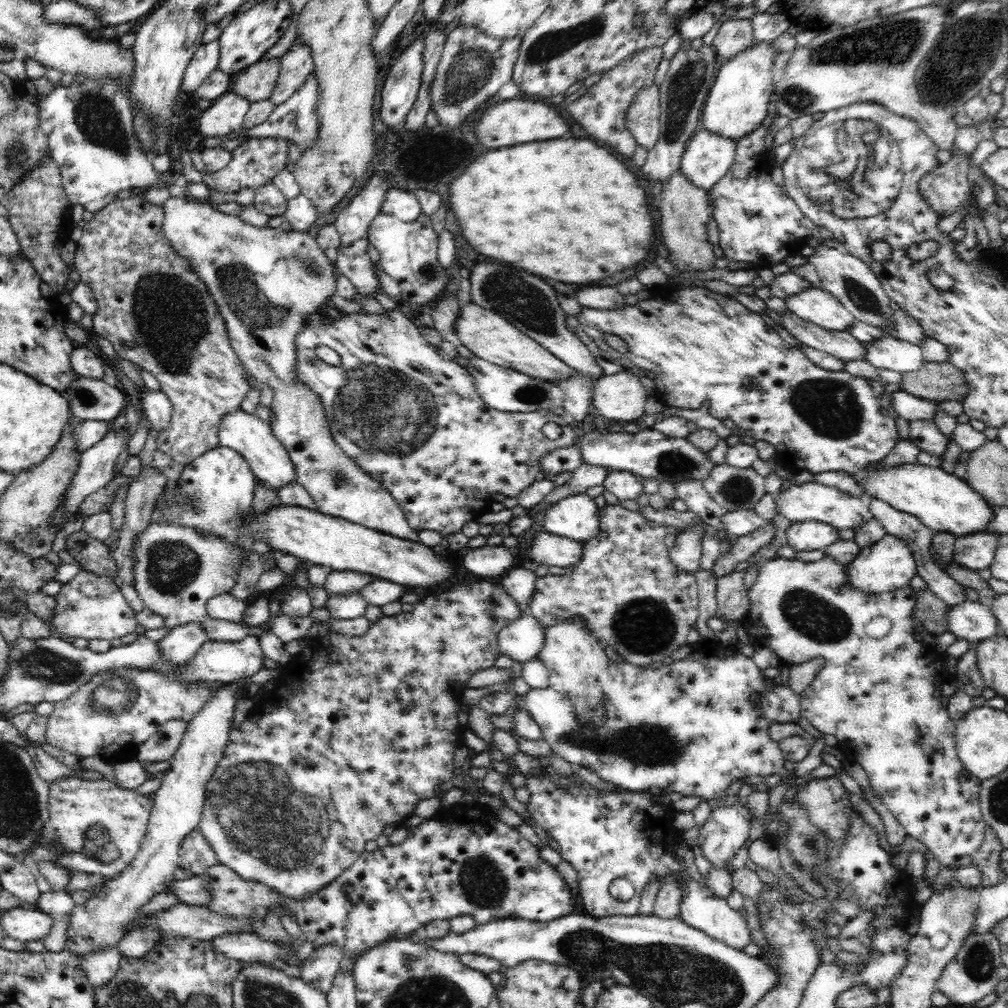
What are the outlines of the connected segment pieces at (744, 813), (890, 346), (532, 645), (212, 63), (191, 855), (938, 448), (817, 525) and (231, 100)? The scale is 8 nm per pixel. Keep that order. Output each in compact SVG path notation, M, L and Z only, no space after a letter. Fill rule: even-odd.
M744 805L714 809L703 826L692 835L693 844L702 848L708 862L724 868L732 854L746 842L752 817Z
M887 335L871 343L862 343L862 347L864 347L862 359L872 364L874 368L901 373L914 372L923 362L920 345Z
M527 613L522 614L520 619L499 632L501 654L522 663L534 659L544 646L545 629L536 618Z
M218 39L208 44L200 46L192 56L188 67L183 72L180 84L180 92L187 95L196 95L202 81L214 70L219 64L219 43Z
M198 827L184 837L179 850L180 868L184 871L190 870L193 875L202 875L218 863L214 849L208 844Z
M914 418L908 420L908 424L908 436L919 450L930 452L941 458L946 450L946 439L944 439L944 434L938 430L936 423L933 420Z
M814 521L794 522L786 530L787 545L796 553L800 551L824 550L836 540L838 531L828 524Z
M226 92L203 110L196 138L226 137L238 132L248 112L250 102L232 92Z

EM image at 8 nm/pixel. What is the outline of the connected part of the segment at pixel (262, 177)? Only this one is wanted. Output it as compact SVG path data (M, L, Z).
M282 137L251 138L233 150L230 164L215 173L204 173L203 182L206 186L220 192L238 192L242 188L258 188L262 184L270 184L270 180L286 167L288 143Z

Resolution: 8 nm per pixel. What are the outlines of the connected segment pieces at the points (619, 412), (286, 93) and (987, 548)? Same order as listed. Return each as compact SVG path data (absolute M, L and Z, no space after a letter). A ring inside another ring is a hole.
M622 370L610 376L601 375L595 382L590 405L597 414L618 422L640 422L646 404L646 391L638 377Z
M298 34L294 45L277 60L280 70L278 70L276 86L272 88L272 94L268 96L268 101L274 103L274 106L286 102L286 99L302 86L302 82L314 67L312 49Z
M988 529L958 537L955 541L952 561L958 566L976 571L989 568L998 549L998 539L999 536Z

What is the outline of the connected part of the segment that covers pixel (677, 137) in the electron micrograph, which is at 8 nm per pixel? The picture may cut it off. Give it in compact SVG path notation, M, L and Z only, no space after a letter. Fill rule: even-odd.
M702 46L699 50L680 50L672 62L668 75L661 87L659 87L659 105L661 110L660 118L660 138L650 149L638 146L632 160L637 168L642 168L642 174L652 180L660 182L662 185L674 176L681 164L681 158L691 137L698 131L701 121L701 112L704 102L712 84L714 84L714 74L716 74L716 54L713 48Z

